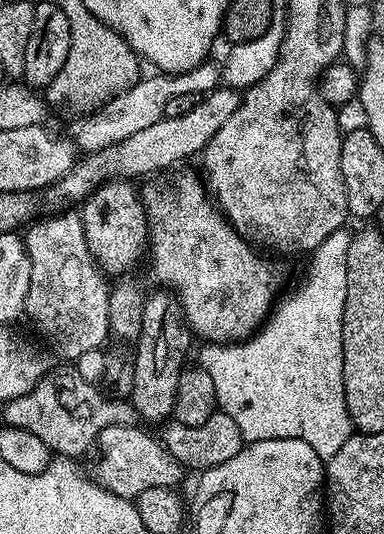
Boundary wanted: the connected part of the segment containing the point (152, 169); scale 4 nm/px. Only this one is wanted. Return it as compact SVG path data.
M217 87L211 93L203 94L194 108L186 111L186 115L164 117L163 120L118 142L117 145L81 156L65 177L48 186L46 196L49 203L60 205L63 201L81 202L105 181L148 177L151 173L160 173L163 169L202 152L208 144L211 146L215 142L218 131L226 127L226 119L230 119L230 115L238 111L241 96L239 89Z

